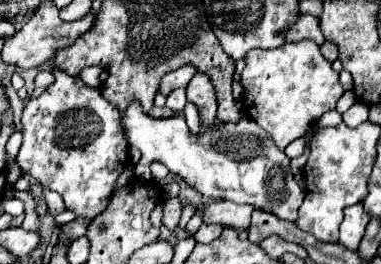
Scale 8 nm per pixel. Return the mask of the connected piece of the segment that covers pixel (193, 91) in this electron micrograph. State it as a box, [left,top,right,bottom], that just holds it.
[187,73,217,125]

